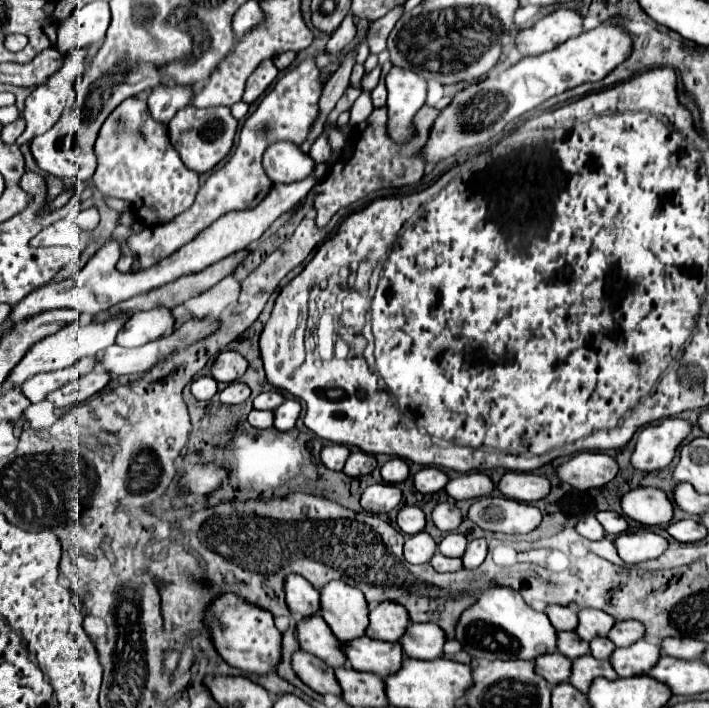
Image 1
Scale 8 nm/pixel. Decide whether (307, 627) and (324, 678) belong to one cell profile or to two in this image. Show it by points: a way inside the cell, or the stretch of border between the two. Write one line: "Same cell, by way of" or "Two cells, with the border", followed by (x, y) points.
Two cells, with the border (301, 649), (320, 658), (327, 666), (334, 669)

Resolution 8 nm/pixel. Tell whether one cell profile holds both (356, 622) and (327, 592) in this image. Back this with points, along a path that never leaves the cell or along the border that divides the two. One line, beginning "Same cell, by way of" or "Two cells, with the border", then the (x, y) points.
Same cell, by way of (343, 609)

